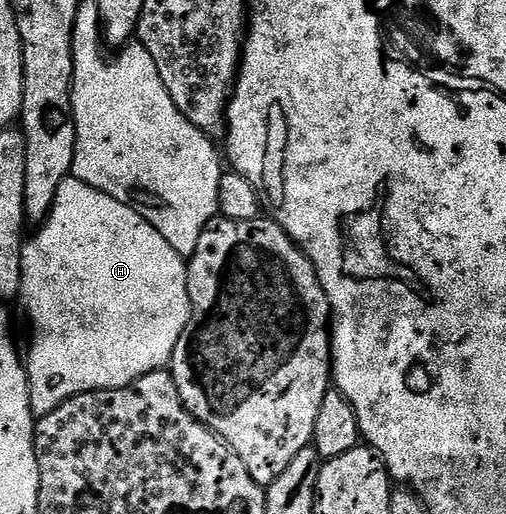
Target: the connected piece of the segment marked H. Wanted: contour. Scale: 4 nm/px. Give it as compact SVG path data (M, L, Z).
M74 176L68 178L62 183L60 195L58 198L58 211L52 212L47 221L35 230L33 237L29 236L25 240L20 250L20 262L22 263L22 283L20 284L19 304L24 304L24 309L28 312L28 321L32 324L32 350L26 353L26 368L28 370L28 385L32 387L32 412L36 415L43 415L54 411L62 403L66 403L66 399L70 399L74 395L82 395L86 391L98 391L99 389L117 389L118 387L126 387L130 383L134 383L142 375L153 373L155 369L167 366L174 355L174 347L178 347L178 339L182 339L182 335L188 326L188 320L192 314L192 304L190 303L190 295L188 294L188 266L185 258L178 255L178 251L174 251L174 247L170 247L170 243L166 243L166 239L162 239L162 235L150 222L142 215L138 215L138 211L134 211L130 205L126 203L118 203L118 199L114 199L110 195L106 195L102 191L98 191L94 187L90 187L86 183L82 183L82 179Z

